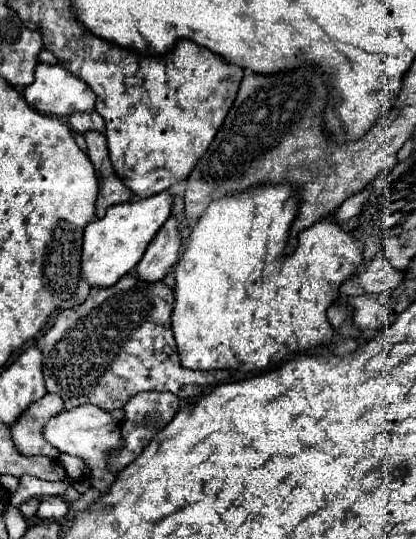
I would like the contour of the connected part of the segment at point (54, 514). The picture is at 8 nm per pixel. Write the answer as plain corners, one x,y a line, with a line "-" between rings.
45,497
45,499
41,499
41,505
39,505
35,515
39,519
59,521
59,519
63,519
67,515
67,511
69,511
69,507
67,507
63,497

